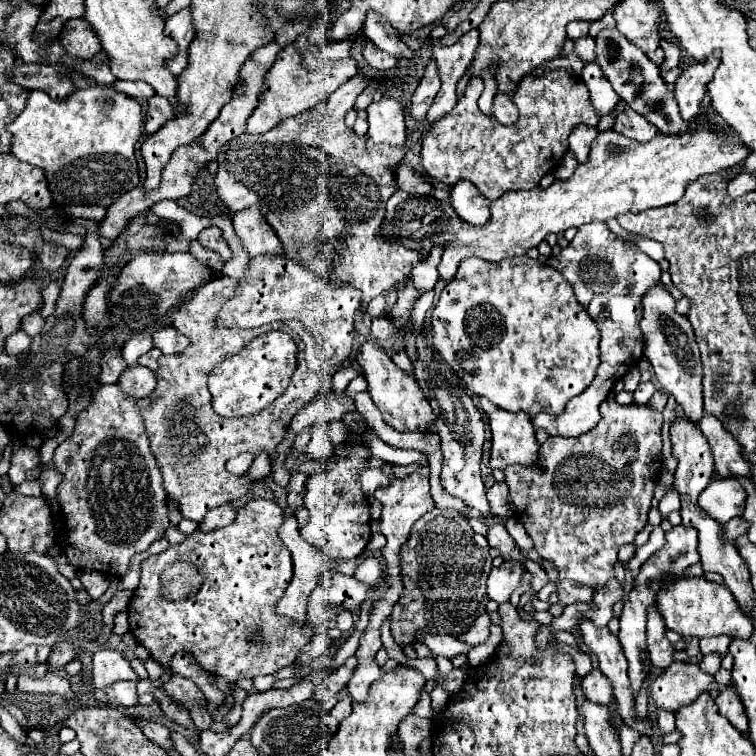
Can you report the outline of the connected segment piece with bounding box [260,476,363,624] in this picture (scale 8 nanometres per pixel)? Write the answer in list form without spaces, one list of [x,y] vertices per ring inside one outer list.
[[[271,476],[263,478],[260,482],[265,482],[265,484],[270,486],[273,492],[275,492],[275,502],[277,502],[277,504],[283,508],[283,512],[285,512],[285,522],[281,524],[281,528],[279,528],[277,534],[279,534],[279,538],[283,540],[283,544],[289,548],[289,552],[291,552],[291,556],[293,556],[293,580],[291,580],[291,584],[287,586],[287,590],[285,590],[283,598],[279,600],[279,604],[277,604],[277,614],[289,616],[289,618],[297,620],[299,624],[305,624],[307,602],[309,602],[311,592],[313,592],[315,586],[319,584],[319,576],[321,576],[323,572],[331,570],[333,570],[333,572],[340,572],[341,574],[349,574],[349,576],[351,576],[351,574],[355,572],[355,568],[363,562],[363,558],[353,558],[353,560],[330,560],[328,559],[329,556],[327,556],[323,550],[317,550],[315,546],[307,544],[307,542],[299,536],[295,514],[293,514],[291,508],[287,506],[287,490],[278,486]]]

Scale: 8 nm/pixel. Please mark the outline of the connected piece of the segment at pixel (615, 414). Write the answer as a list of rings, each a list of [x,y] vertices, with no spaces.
[[[607,398],[601,404],[601,422],[593,428],[593,432],[579,438],[547,438],[547,442],[541,444],[535,466],[509,466],[505,470],[509,494],[515,506],[515,518],[523,522],[527,534],[535,542],[535,550],[557,566],[561,580],[581,580],[581,584],[597,588],[613,578],[619,548],[623,544],[631,544],[637,532],[641,532],[647,524],[655,488],[655,472],[659,478],[661,466],[661,424],[661,412],[647,404],[623,406],[613,398]]]

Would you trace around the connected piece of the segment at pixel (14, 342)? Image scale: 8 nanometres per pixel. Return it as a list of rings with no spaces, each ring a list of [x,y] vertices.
[[[19,330],[19,332],[15,332],[13,336],[7,338],[7,352],[13,354],[13,356],[29,350],[29,346],[31,346],[31,338],[23,330]]]

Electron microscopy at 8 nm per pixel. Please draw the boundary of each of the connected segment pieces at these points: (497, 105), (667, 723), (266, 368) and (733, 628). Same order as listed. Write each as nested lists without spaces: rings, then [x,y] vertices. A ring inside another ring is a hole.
[[[497,92],[493,98],[493,116],[501,124],[513,124],[517,120],[517,106],[511,102],[509,94]]]
[[[659,710],[657,712],[657,724],[663,732],[671,732],[675,730],[675,714],[673,712],[665,712],[665,710]]]
[[[267,332],[253,338],[237,356],[221,362],[219,368],[209,374],[209,390],[213,400],[217,400],[215,412],[221,416],[241,418],[253,416],[267,408],[289,386],[289,380],[295,372],[295,352],[295,342],[285,332]]]
[[[673,578],[665,580],[657,592],[657,608],[665,618],[669,630],[681,636],[731,636],[731,638],[749,638],[753,634],[753,620],[741,612],[739,604],[733,600],[733,594],[715,582],[705,578]]]

